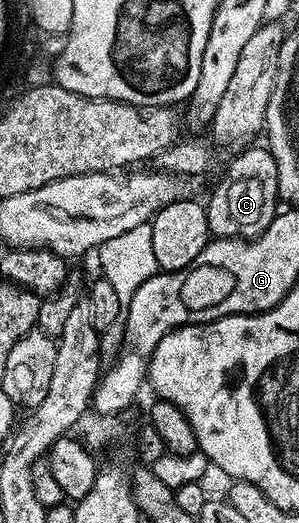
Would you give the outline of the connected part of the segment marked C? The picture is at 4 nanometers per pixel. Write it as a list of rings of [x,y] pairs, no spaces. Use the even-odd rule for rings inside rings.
[[[244,147],[237,152],[241,153],[229,163],[224,178],[217,183],[216,190],[212,193],[212,198],[206,201],[208,231],[213,238],[255,239],[261,237],[278,212],[280,201],[278,163],[271,149],[248,148],[252,147]]]

